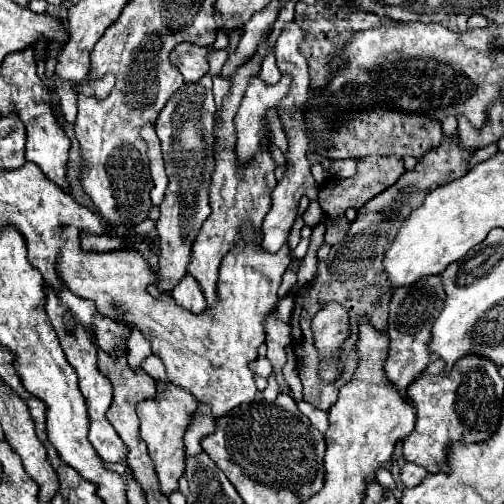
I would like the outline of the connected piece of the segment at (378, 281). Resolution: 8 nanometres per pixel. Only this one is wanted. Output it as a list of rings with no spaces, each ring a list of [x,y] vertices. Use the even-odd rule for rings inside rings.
[[[445,137],[443,143],[435,149],[431,149],[425,157],[419,159],[419,165],[413,171],[405,171],[395,185],[373,197],[369,203],[365,203],[357,211],[357,219],[351,223],[351,229],[341,245],[333,245],[329,259],[325,263],[319,263],[319,273],[311,283],[301,287],[295,295],[295,311],[291,315],[291,327],[293,327],[293,351],[297,355],[297,373],[303,383],[303,399],[311,403],[313,407],[321,411],[329,411],[331,405],[337,401],[339,389],[351,379],[355,371],[355,343],[359,339],[359,321],[363,317],[369,319],[369,323],[379,329],[381,333],[387,333],[389,323],[389,299],[391,295],[385,291],[389,287],[387,275],[383,273],[381,259],[383,251],[389,247],[391,239],[395,237],[399,225],[403,219],[423,203],[425,195],[449,181],[455,181],[467,173],[467,163],[471,159],[471,151],[461,151],[457,137]],[[337,301],[343,303],[343,307],[349,311],[349,325],[351,325],[351,335],[345,341],[339,359],[341,359],[341,373],[335,381],[327,383],[323,379],[317,379],[317,349],[311,333],[311,321],[323,305]]]

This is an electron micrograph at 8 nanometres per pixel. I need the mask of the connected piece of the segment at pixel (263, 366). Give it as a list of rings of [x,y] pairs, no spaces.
[[[259,357],[259,359],[255,359],[253,363],[249,363],[249,367],[251,367],[251,371],[255,373],[255,375],[259,375],[259,377],[269,377],[271,375],[271,363],[265,359],[265,357]]]

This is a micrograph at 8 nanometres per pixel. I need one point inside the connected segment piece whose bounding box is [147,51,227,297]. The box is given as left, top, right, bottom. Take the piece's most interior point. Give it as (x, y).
(185, 126)

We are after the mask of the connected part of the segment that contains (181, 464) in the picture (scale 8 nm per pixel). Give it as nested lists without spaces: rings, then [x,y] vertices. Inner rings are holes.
[[[157,383],[157,397],[147,399],[137,405],[137,415],[141,419],[141,439],[147,443],[149,457],[155,465],[157,477],[159,477],[159,487],[163,495],[173,493],[179,485],[179,477],[185,471],[185,461],[183,461],[183,433],[189,425],[191,415],[197,409],[197,401],[187,389],[179,389],[171,383]]]

